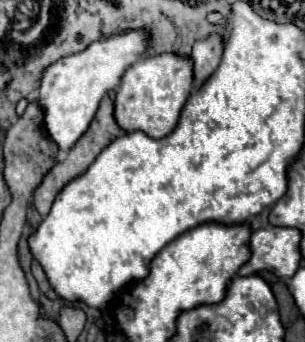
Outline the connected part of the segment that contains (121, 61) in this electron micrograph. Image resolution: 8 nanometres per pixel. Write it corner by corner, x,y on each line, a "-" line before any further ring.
126,32
122,36
110,36
108,40
90,44
84,52
60,58
42,72
38,106
42,108
44,118
40,132
60,148
58,160
62,160
70,150
70,146
86,132
90,120
98,110
102,96
120,82
122,72
126,70
126,66
130,66
140,58
144,46
146,44
142,32

